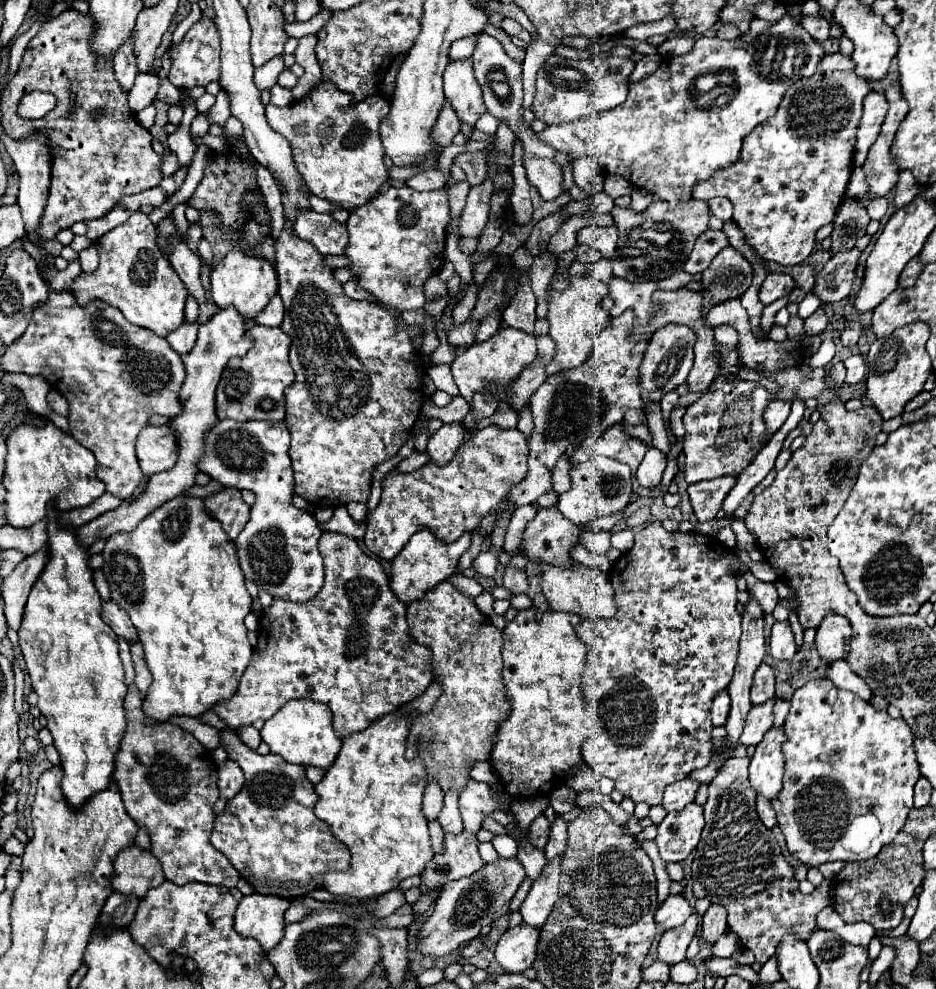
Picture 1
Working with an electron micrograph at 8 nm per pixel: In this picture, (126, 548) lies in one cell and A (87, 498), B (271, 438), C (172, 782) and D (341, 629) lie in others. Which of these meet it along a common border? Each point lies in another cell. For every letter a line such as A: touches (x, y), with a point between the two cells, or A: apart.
A: apart
B: touches (238, 561)
C: touches (145, 714)
D: touches (239, 682)

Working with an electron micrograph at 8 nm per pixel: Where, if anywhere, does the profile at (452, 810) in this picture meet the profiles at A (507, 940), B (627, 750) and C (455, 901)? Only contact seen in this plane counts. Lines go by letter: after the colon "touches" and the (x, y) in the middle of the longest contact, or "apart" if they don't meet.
A: apart
B: apart
C: apart

